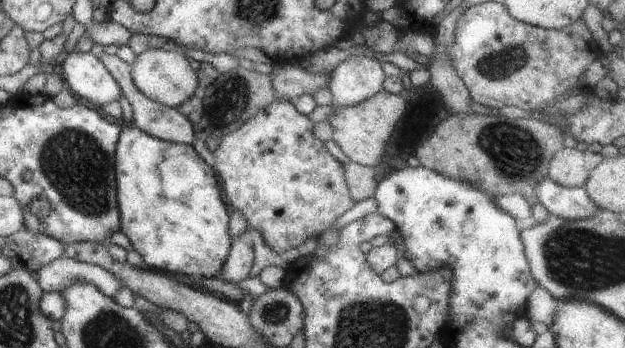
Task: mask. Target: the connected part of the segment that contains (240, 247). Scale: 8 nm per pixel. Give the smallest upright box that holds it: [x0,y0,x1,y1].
[218,235,253,284]

